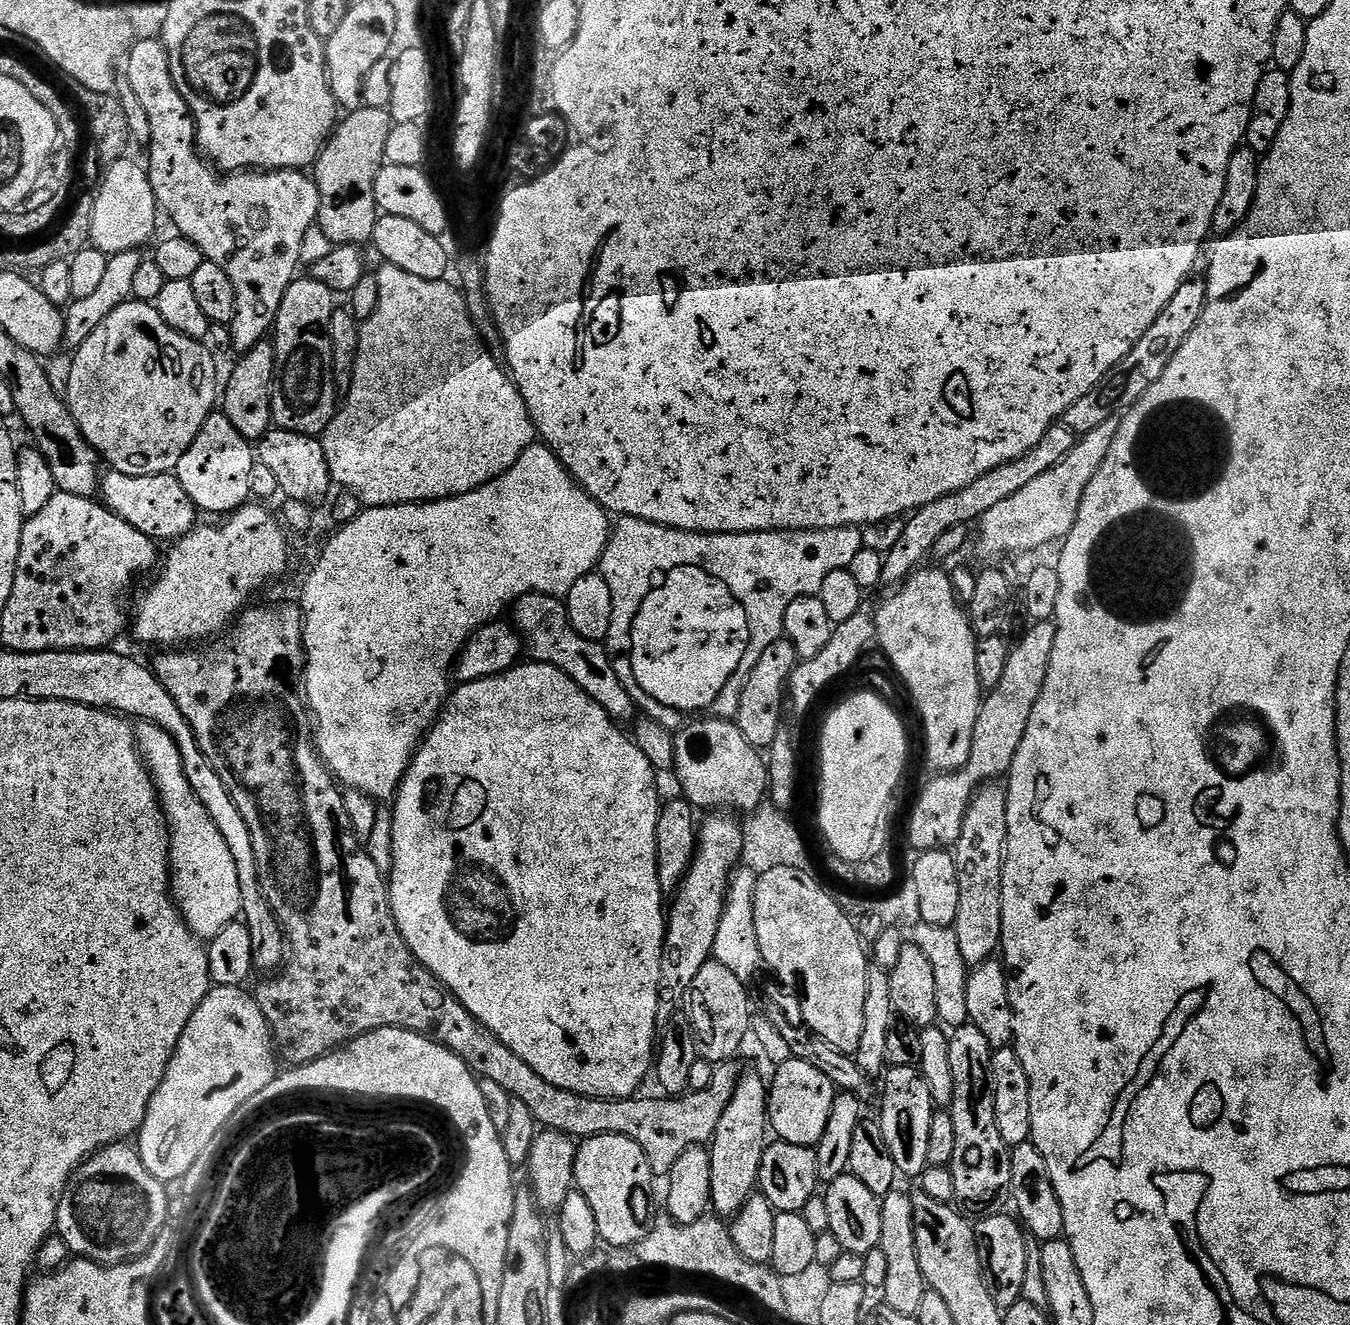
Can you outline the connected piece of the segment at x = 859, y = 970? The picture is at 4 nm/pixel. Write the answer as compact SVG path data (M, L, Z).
M788 866L775 867L772 870L766 870L764 873L757 875L756 889L754 890L754 928L758 930L760 959L767 967L769 964L780 975L782 983L796 984L800 980L801 986L804 987L804 997L800 1000L801 1013L799 1012L799 1015L802 1017L802 1020L802 1015L804 1015L805 1021L803 1020L803 1023L806 1025L807 1031L813 1036L820 1036L826 1042L830 1042L830 1046L834 1046L834 1050L842 1050L843 1052L854 1054L858 1050L858 1042L862 1039L862 1006L866 1002L870 956L866 951L865 941L860 939L860 933L854 920L851 920L840 909L839 902L812 875L813 873L811 871L803 872L802 870L791 869Z

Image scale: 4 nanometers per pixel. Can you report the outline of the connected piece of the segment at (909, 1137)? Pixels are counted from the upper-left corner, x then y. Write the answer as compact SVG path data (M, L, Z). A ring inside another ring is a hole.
M916 1066L889 1067L883 1073L883 1080L884 1101L880 1104L878 1123L882 1126L882 1135L886 1137L886 1146L890 1146L894 1166L901 1177L919 1178L930 1166L926 1154L930 1147L930 1122L934 1111L930 1086L926 1086L920 1069Z

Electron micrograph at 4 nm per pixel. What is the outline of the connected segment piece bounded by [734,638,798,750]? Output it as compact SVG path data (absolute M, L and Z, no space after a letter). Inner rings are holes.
M781 638L774 641L770 646L766 646L766 651L762 653L762 658L758 658L758 666L754 666L754 670L750 670L740 695L740 715L735 717L734 720L734 723L742 730L746 742L750 742L750 746L754 746L758 750L771 749L774 738L778 738L778 734L782 731L783 724L780 723L784 720L784 708L786 712L788 683L792 677L793 670L796 669L797 663L798 657L794 646L788 639Z

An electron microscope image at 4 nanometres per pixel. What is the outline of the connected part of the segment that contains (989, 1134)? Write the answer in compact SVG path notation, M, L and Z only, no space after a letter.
M971 1022L955 1029L948 1041L950 1067L954 1069L954 1098L950 1111L954 1118L954 1135L958 1138L950 1165L955 1203L965 1213L973 1212L973 1217L983 1218L999 1213L1003 1209L1000 1207L1004 1203L1007 1205L1012 1195L1012 1153L1008 1144L1002 1142L1002 1134L998 1134L994 1114L994 1049L986 1042L982 1030Z

